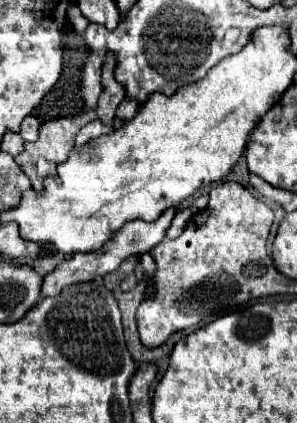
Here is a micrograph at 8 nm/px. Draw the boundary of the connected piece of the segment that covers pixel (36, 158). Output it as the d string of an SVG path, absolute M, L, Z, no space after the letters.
M91 110L90 112L72 116L72 118L60 118L60 120L50 120L50 122L46 122L46 124L42 124L42 128L40 128L40 138L38 138L36 142L26 144L26 148L24 148L24 150L20 152L20 156L16 158L16 162L22 166L22 170L24 170L24 172L28 174L28 178L32 180L32 188L34 188L36 192L42 194L42 186L44 186L44 184L42 184L42 182L44 182L44 166L48 168L48 174L50 174L50 166L54 166L54 170L56 170L56 166L58 166L62 160L66 160L68 154L74 150L74 138L76 138L78 130L96 119L97 115L95 110Z

